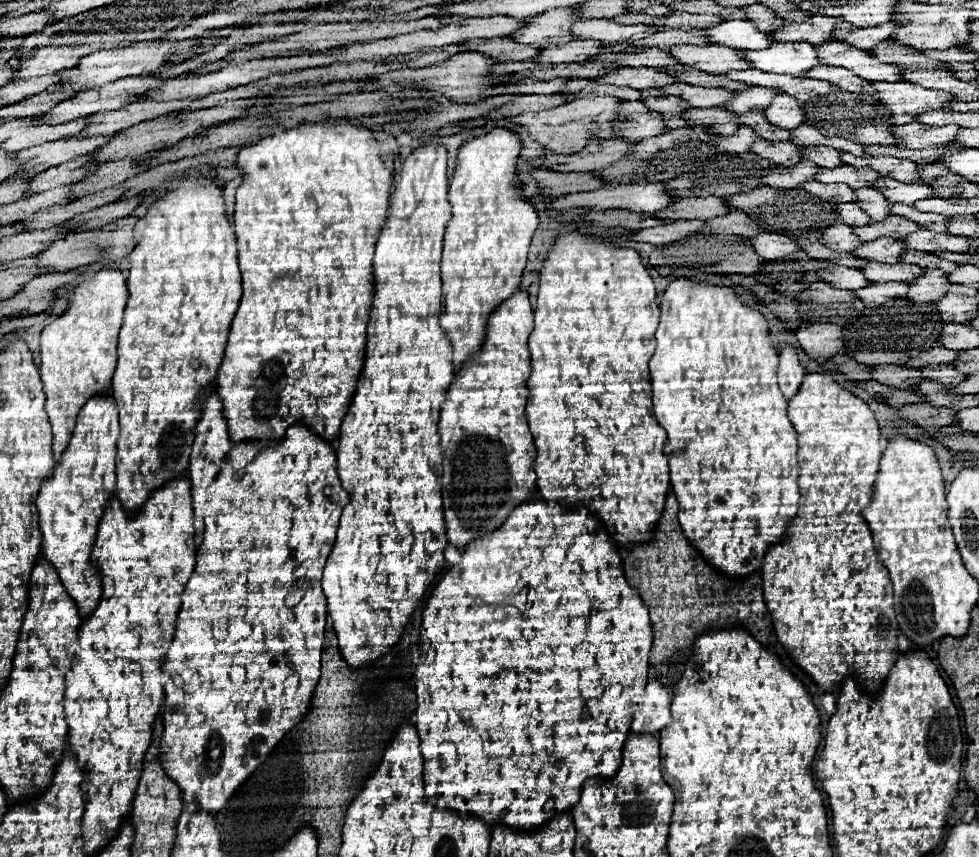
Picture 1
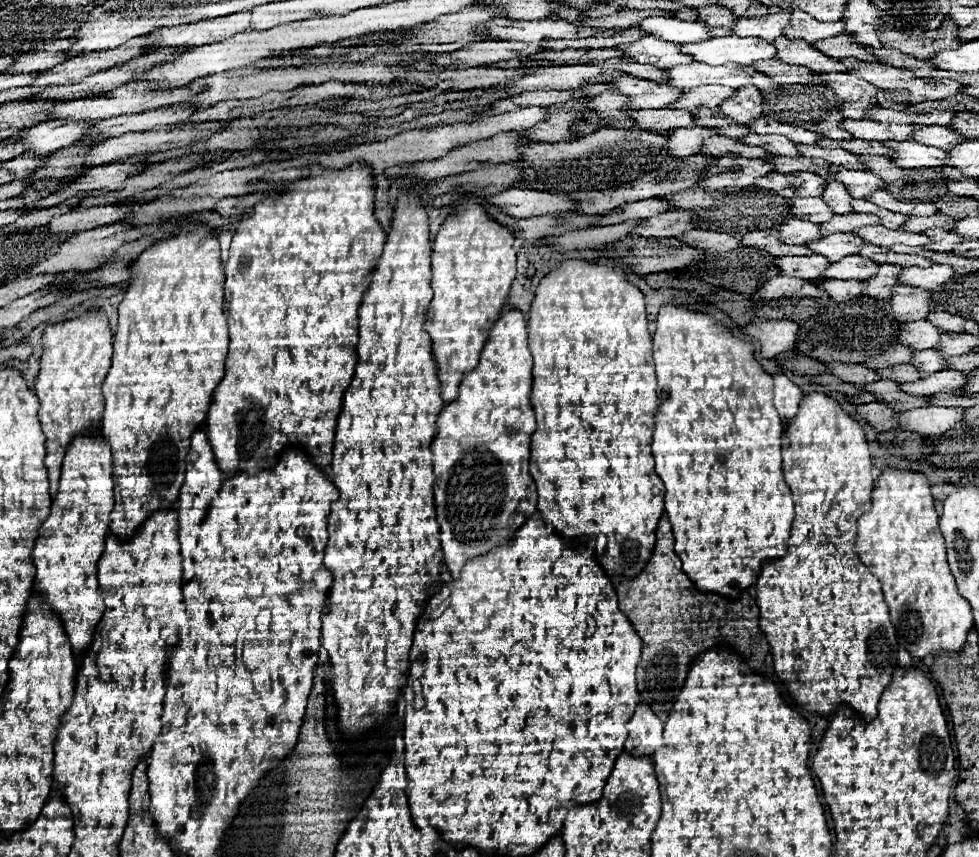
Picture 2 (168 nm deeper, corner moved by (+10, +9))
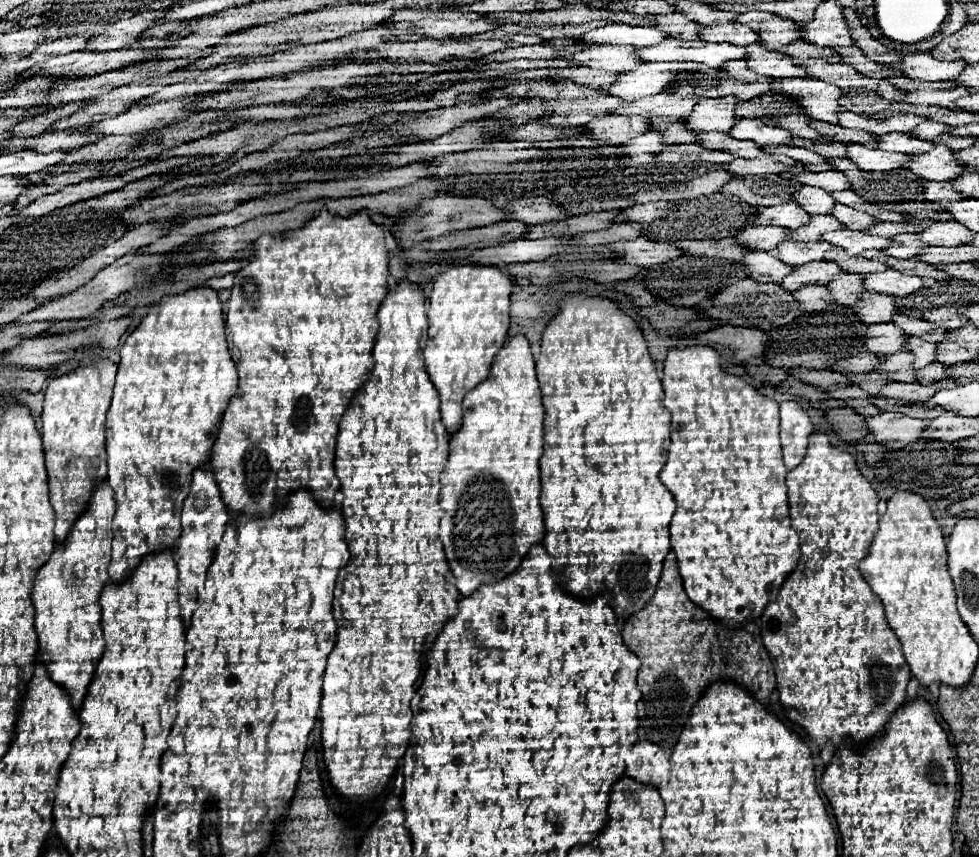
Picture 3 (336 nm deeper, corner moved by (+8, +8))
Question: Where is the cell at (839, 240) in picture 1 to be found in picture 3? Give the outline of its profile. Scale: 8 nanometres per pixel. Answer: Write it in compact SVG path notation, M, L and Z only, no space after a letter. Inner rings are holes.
M751 225L747 227L737 241L743 245L749 245L751 249L759 249L759 251L773 251L777 249L779 243L789 241L789 229L785 227L775 227L775 225Z

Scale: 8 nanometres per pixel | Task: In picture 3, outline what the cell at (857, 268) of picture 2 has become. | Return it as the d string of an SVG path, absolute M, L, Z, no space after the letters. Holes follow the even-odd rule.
M815 261L815 263L795 267L795 271L781 281L781 285L797 291L807 285L825 285L825 283L833 281L839 273L843 273L843 271L835 261Z

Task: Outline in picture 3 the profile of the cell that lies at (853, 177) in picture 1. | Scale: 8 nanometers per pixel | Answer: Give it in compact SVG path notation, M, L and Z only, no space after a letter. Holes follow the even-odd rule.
M761 155L761 157L755 157L755 159L735 159L731 161L733 169L735 169L735 175L741 177L741 175L765 175L765 173L783 173L783 169L791 169L795 163L787 161L779 161L777 157L771 157L771 155Z

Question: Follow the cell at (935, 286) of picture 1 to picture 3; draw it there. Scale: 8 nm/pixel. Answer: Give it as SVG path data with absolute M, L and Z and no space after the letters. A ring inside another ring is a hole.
M841 273L839 279L835 279L833 283L829 283L829 289L835 297L837 303L841 305L847 305L847 307L853 307L863 293L869 293L865 287L863 287L863 275L851 275L851 273Z

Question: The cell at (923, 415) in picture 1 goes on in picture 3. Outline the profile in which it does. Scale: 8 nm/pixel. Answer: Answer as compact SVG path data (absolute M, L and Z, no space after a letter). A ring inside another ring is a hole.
M851 407L829 409L827 415L829 423L833 423L839 433L845 433L845 441L857 441L869 435L869 429L865 427L865 417Z

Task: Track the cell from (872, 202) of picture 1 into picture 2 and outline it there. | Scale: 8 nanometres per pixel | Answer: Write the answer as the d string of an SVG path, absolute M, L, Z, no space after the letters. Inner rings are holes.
M829 180L827 188L821 196L825 200L825 204L835 212L835 214L851 214L851 194L847 192L847 188L837 182L837 180Z

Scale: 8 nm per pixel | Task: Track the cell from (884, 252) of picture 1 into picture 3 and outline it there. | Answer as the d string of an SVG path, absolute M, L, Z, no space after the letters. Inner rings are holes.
M783 241L783 245L779 245L779 259L789 263L789 265L805 265L811 261L823 261L827 251L831 251L833 245L827 241L819 241L819 243L801 243L801 241Z

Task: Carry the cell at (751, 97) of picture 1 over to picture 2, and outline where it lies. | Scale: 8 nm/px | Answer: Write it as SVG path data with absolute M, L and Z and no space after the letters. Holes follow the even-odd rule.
M695 86L691 90L685 90L667 108L689 110L689 112L697 112L701 108L717 108L731 94L733 94L733 88L729 88L729 86Z

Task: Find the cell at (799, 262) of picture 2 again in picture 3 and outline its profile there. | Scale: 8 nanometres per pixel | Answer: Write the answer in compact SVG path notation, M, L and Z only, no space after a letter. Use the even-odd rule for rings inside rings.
M753 251L751 255L743 257L741 263L751 271L751 279L755 281L773 281L779 283L783 281L789 273L793 273L793 265L779 261L775 255L765 253L765 251Z

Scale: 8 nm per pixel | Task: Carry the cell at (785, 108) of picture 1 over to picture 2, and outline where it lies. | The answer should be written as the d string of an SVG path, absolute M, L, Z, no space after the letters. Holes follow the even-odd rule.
M745 86L733 92L729 100L723 100L723 104L719 104L719 112L731 118L735 124L747 124L749 120L763 116L761 104L763 104L761 92L753 86Z

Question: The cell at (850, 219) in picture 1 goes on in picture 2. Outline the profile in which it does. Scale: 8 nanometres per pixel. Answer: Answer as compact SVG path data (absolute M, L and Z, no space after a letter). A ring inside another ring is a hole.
M797 198L791 202L791 216L803 218L815 224L823 224L833 216L833 212L823 202L823 198Z

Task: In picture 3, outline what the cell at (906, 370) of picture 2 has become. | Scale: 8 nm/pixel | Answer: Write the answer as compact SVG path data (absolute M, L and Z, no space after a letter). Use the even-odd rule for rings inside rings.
M879 371L853 375L853 377L851 377L851 381L853 381L855 385L861 385L861 387L863 387L865 391L869 391L873 397L877 397L877 395L879 395L879 391L881 391L881 387L889 383L889 379L881 377L881 373L879 373Z

